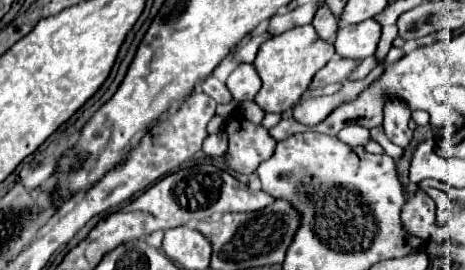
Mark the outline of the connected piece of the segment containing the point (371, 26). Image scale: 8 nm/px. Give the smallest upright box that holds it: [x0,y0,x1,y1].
[335,19,381,59]

